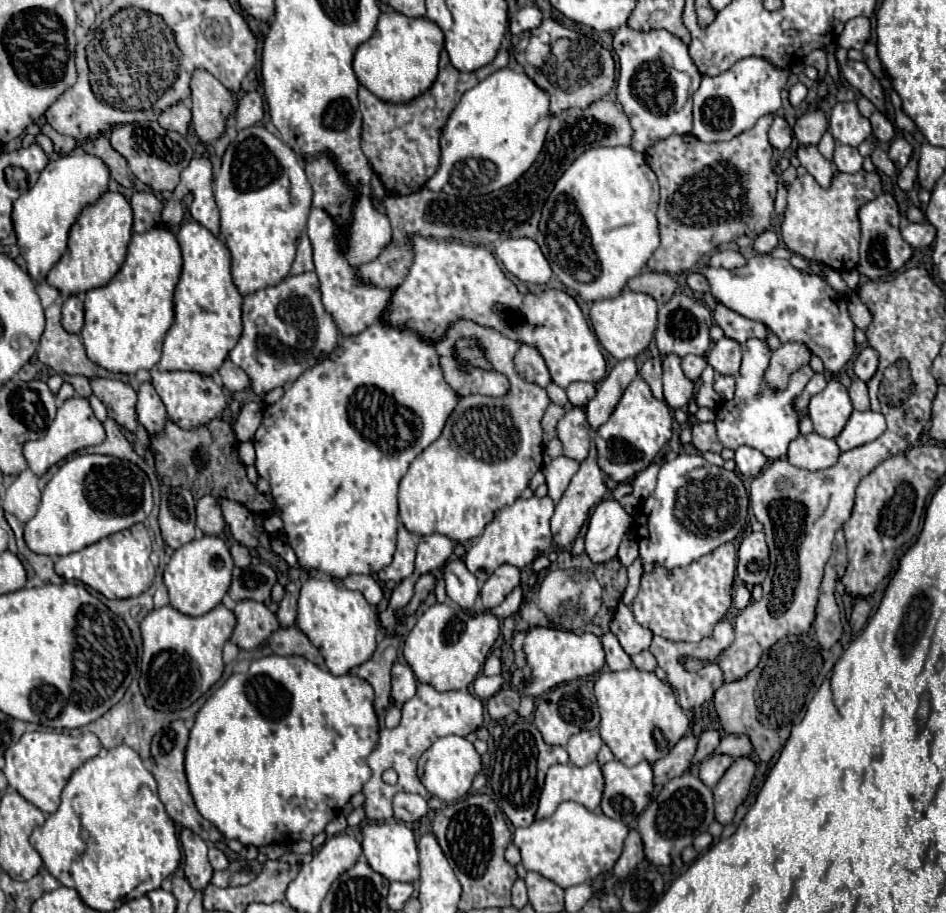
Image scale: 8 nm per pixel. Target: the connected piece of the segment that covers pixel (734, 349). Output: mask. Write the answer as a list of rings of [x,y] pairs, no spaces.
[[[723,336],[719,342],[713,344],[707,362],[719,374],[737,374],[741,366],[741,346],[739,342]]]

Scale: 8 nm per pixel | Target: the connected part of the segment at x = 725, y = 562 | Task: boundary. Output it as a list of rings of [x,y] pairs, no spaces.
[[[725,542],[689,566],[671,570],[653,566],[651,570],[645,570],[641,574],[639,592],[631,602],[635,620],[667,640],[701,642],[707,634],[711,634],[715,622],[725,618],[733,604],[731,586],[735,580],[735,554],[735,546]]]

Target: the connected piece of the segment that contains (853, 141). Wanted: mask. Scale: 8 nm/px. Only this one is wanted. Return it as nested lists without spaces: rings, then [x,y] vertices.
[[[855,100],[835,104],[829,118],[829,130],[837,142],[849,146],[859,146],[873,132],[871,122],[859,114]]]

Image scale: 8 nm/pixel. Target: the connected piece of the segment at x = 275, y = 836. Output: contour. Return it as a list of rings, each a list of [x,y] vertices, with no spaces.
[[[265,656],[261,660],[253,660],[249,666],[249,672],[245,674],[233,674],[231,678],[225,680],[225,684],[215,690],[207,702],[201,706],[195,718],[195,726],[191,728],[189,734],[189,744],[185,750],[185,774],[189,782],[189,790],[193,794],[195,806],[199,814],[209,820],[225,838],[239,840],[245,846],[267,846],[267,844],[283,844],[289,846],[299,840],[313,840],[315,834],[323,832],[325,826],[339,816],[341,808],[349,802],[349,798],[357,792],[361,792],[363,784],[367,782],[367,774],[371,778],[371,768],[367,764],[369,754],[375,750],[375,744],[379,740],[379,718],[373,708],[373,690],[371,684],[359,678],[357,674],[343,674],[343,676],[333,676],[327,670],[321,670],[313,662],[301,656]]]

